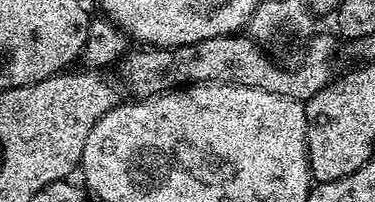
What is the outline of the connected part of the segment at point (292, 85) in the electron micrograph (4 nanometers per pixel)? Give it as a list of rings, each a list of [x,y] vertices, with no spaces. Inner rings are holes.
[[[248,34],[207,38],[203,42],[174,48],[149,46],[144,49],[146,52],[130,50],[121,57],[120,79],[129,83],[130,90],[134,92],[132,95],[137,98],[161,96],[165,92],[188,88],[190,84],[234,84],[304,102],[319,94],[319,90],[326,88],[334,79],[333,55],[339,52],[339,40],[336,35],[333,36],[314,35],[308,41],[309,49],[298,68],[284,68],[276,64],[268,56],[270,53]]]

